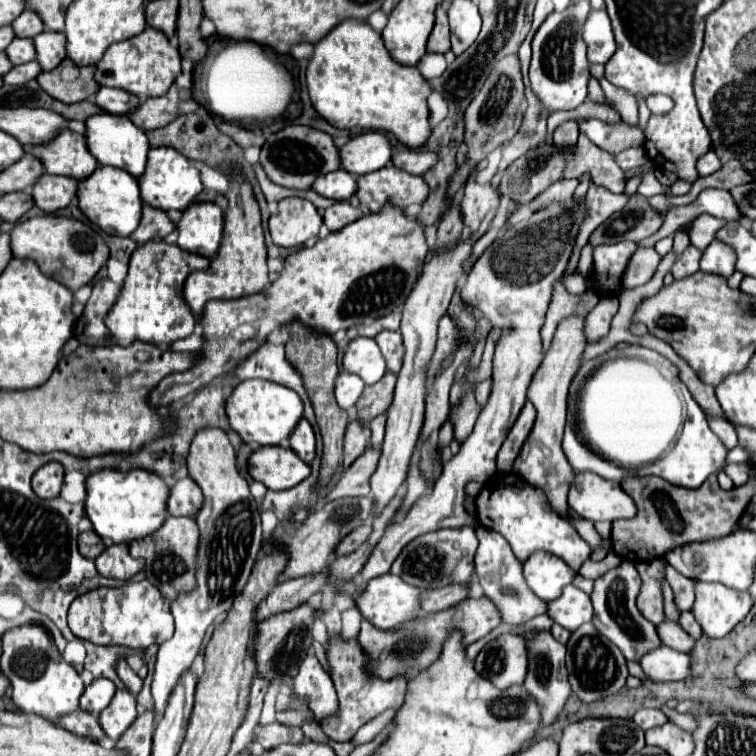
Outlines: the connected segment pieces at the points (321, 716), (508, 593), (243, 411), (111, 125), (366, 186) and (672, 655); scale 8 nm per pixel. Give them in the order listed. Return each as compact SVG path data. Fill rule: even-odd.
M309 654L299 668L299 674L295 676L293 692L297 696L309 698L309 708L313 710L317 724L321 724L329 716L339 714L337 692L335 692L335 688L329 688L327 682L333 682L333 680L321 668L315 654Z
M483 526L477 528L479 538L479 550L475 556L475 574L479 584L483 586L483 592L487 598L495 602L499 608L505 624L523 624L531 618L545 614L545 602L539 600L533 590L529 590L525 578L523 578L523 564L515 558L511 546L507 546L507 540L503 540L501 534L495 534L495 530L487 530Z
M245 380L235 386L233 394L225 400L225 412L229 418L229 426L243 438L245 444L261 444L261 446L275 446L287 444L291 430L303 416L303 402L301 398L275 382L269 380Z
M93 114L85 120L85 138L87 138L87 148L93 154L93 158L103 164L103 166L119 166L127 170L131 176L139 178L145 170L147 164L147 152L149 152L149 142L147 136L141 128L137 128L127 116L123 114Z
M385 166L371 174L357 176L357 200L369 208L369 212L379 212L387 202L395 208L407 208L409 204L421 204L429 194L429 186L421 176L395 170L395 166Z
M659 646L639 658L643 674L653 682L679 680L689 674L689 664L691 664L689 654L671 650L667 646Z

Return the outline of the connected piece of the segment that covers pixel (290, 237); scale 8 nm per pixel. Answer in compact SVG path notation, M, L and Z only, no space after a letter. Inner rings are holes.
M285 198L279 202L279 212L269 218L269 232L277 246L293 248L315 238L321 224L323 220L309 200Z

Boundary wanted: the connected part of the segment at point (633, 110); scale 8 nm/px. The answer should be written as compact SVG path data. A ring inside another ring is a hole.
M605 78L601 80L601 88L603 88L607 100L613 104L613 108L621 114L623 122L627 122L627 124L637 124L637 102L635 102L633 94L627 92L627 90L623 90L623 88L613 86L613 84L607 82Z

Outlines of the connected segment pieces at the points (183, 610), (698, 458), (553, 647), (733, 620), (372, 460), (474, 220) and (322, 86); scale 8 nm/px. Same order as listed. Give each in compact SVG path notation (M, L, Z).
M201 428L191 442L187 468L189 476L205 494L203 510L195 518L201 530L197 556L199 588L191 594L181 594L171 604L171 614L175 618L175 634L159 646L153 674L153 698L157 718L161 718L167 698L181 672L185 672L193 664L207 628L215 622L219 614L227 612L233 606L233 600L243 592L255 558L263 546L257 502L249 494L247 480L241 478L235 468L235 448L231 446L227 432L221 428Z
M683 390L683 400L685 400L685 420L683 420L683 428L679 430L677 434L677 442L675 446L671 448L671 452L661 458L659 462L647 466L647 468L641 468L637 474L643 476L643 474L655 474L675 486L685 486L685 488L699 488L709 474L713 472L719 472L725 468L725 454L727 454L727 448L723 446L723 442L711 432L709 428L709 422L705 418L705 412L699 408L699 404L693 400L693 396Z
M541 630L533 642L529 642L529 674L525 678L525 686L529 694L535 698L541 710L541 722L543 724L553 724L559 712L563 710L565 700L571 694L569 686L569 676L567 676L567 666L565 666L565 646L557 642L549 630Z
M695 582L693 616L709 638L729 634L751 610L753 598L747 592L731 590L715 582Z
M367 446L367 450L341 476L337 486L331 490L329 498L337 500L337 498L353 498L353 496L371 496L369 480L377 468L379 458L381 458L381 448Z
M475 176L465 184L463 198L459 202L459 210L463 216L463 224L471 234L471 242L477 242L489 228L495 212L499 208L499 194L493 184L477 184Z
M345 20L315 44L315 52L307 66L307 90L315 110L335 128L391 132L407 148L421 148L431 136L429 108L427 108L427 96L431 94L429 82L421 76L417 66L407 68L395 62L389 50L385 48L381 34L377 34L367 22Z

